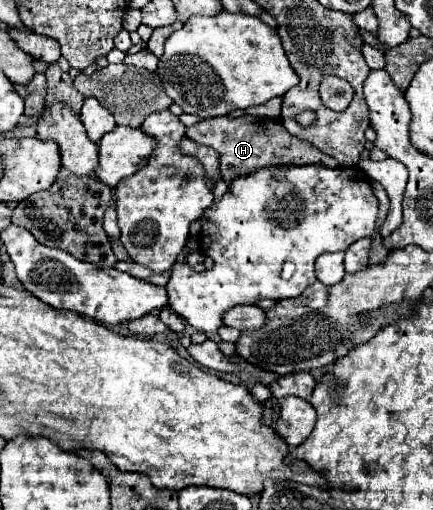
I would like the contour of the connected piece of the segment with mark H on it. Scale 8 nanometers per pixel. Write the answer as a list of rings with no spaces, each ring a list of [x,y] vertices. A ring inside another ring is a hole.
[[[243,115],[237,119],[229,117],[215,117],[203,119],[197,125],[187,127],[187,137],[199,145],[207,145],[219,153],[219,167],[221,175],[227,183],[233,181],[237,175],[245,175],[249,171],[271,167],[271,165],[311,165],[319,163],[325,167],[337,167],[339,163],[329,157],[327,153],[315,149],[311,143],[291,135],[279,119],[265,119],[265,117],[251,117]]]

